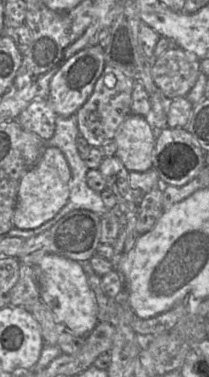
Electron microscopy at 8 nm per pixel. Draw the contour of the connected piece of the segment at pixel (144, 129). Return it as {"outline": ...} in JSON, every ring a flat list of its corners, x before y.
{"outline":[[129,114,118,127,114,141,117,146,115,156,122,161,129,172,145,172,153,167,153,150,156,139,153,135,152,127,145,117]]}

